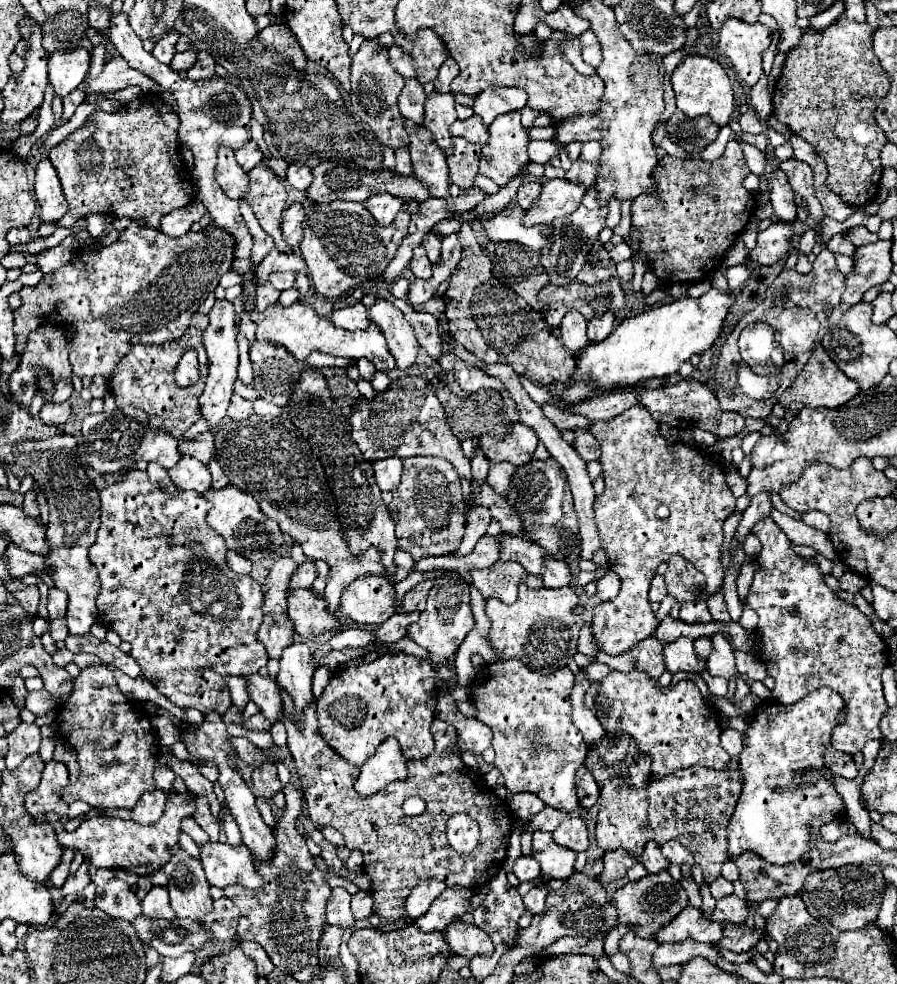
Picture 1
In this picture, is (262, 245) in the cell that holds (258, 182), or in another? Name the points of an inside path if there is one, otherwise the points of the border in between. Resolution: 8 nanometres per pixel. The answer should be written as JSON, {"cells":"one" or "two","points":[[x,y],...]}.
{"cells":"two","points":[[243,199],[251,206],[251,210],[253,210],[253,214],[259,220],[261,228],[273,238],[275,248]]}

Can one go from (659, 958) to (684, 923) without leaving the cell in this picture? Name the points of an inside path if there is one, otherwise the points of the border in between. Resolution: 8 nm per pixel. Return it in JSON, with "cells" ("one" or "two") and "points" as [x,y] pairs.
{"cells":"two","points":[[660,945],[666,943],[683,943],[686,939],[693,939],[695,940],[695,942],[709,943],[713,945]]}

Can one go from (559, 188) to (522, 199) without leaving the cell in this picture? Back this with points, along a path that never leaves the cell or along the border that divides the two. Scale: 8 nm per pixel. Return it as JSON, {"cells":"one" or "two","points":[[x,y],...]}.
{"cells":"two","points":[[526,211],[529,210],[529,208],[533,207],[535,200],[538,200],[539,194],[541,193],[543,181]]}

